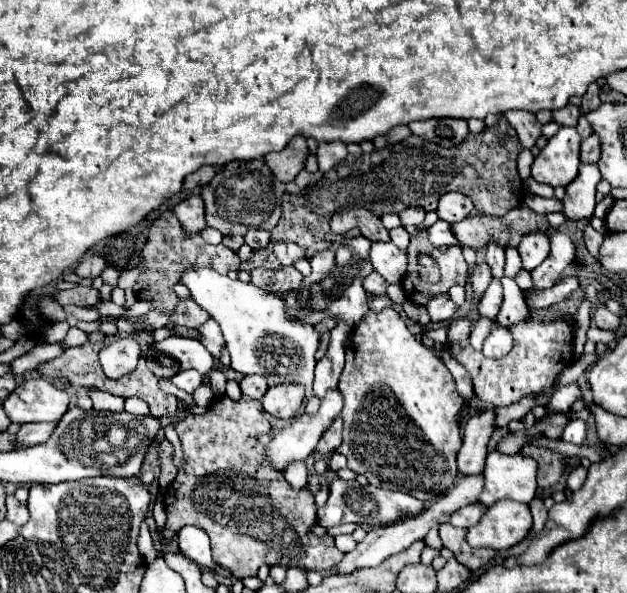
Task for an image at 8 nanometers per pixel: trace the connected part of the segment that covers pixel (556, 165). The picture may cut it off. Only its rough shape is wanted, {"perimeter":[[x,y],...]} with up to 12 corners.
{"perimeter":[[562,127],[532,163],[532,179],[566,187],[580,167],[580,135]]}

